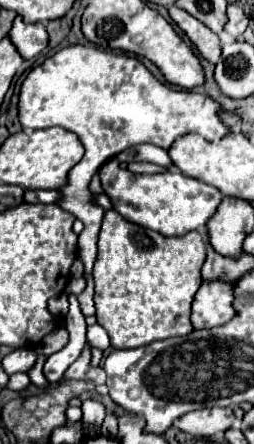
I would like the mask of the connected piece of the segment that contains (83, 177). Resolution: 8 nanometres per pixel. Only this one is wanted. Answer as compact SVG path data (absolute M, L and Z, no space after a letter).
M93 45L63 47L55 55L47 57L41 65L31 69L21 85L19 95L21 125L25 129L47 129L59 125L75 133L85 147L83 159L69 171L65 187L59 189L61 199L57 205L85 223L85 229L79 235L79 257L85 263L87 273L91 273L95 263L97 233L105 213L103 207L93 203L87 191L93 173L107 159L139 143L153 143L169 149L177 137L189 131L199 133L209 141L227 135L229 129L217 117L219 109L221 105L203 93L171 89L157 81L137 57L103 51Z

